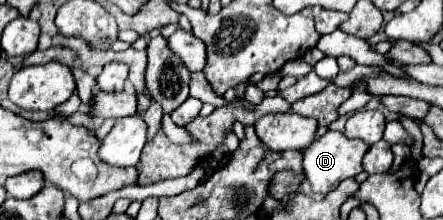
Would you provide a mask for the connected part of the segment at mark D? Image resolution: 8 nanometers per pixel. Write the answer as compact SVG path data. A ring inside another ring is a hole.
M328 131L324 137L316 139L306 151L304 151L304 173L312 185L314 193L330 193L332 189L336 189L336 185L340 185L340 181L348 179L348 177L356 177L362 171L362 157L368 151L368 143L360 141L360 139L348 139L344 133L338 131Z

